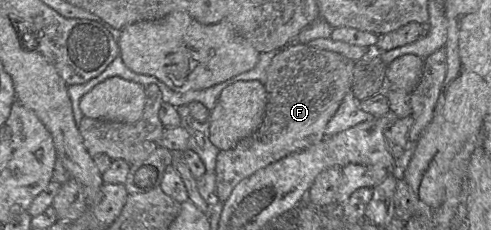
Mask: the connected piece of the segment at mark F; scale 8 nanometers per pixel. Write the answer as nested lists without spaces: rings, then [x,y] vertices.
[[[295,44],[283,47],[267,67],[267,103],[261,125],[233,148],[218,153],[215,196],[223,203],[243,179],[323,140],[329,120],[351,90],[355,61],[329,50]]]

